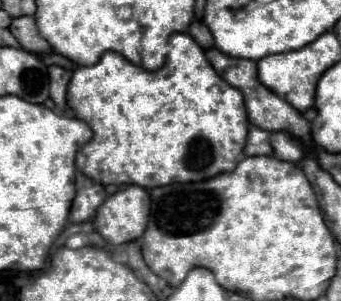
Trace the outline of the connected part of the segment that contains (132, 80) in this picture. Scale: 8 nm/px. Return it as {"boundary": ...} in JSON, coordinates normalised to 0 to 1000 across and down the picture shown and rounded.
{"boundary":[[[537,106],[496,126],[490,206],[455,239],[425,239],[343,173],[308,173],[279,219],[220,226],[196,292],[196,359],[273,432],[267,472],[232,498],[220,551],[302,618],[396,611],[413,625],[460,625],[507,605],[613,598],[636,578],[683,571],[713,512],[730,425],[707,306],[630,246],[595,159]]]}

